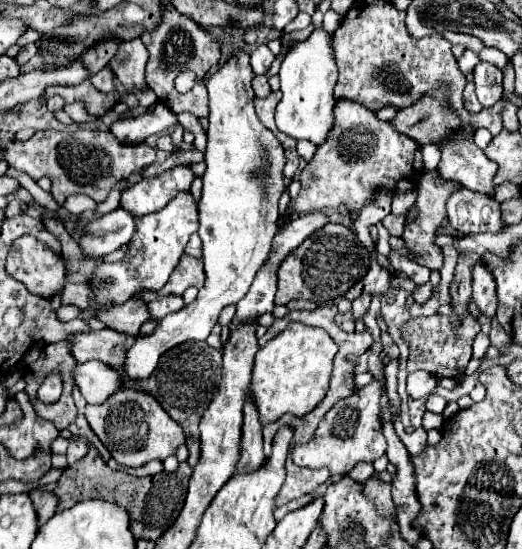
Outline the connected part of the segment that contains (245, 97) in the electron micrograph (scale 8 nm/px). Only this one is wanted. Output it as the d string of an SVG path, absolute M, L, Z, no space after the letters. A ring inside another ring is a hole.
M234 48L232 58L208 80L210 94L210 126L208 126L208 146L206 146L206 172L202 176L202 198L200 210L200 238L202 238L202 260L206 272L206 284L198 292L194 304L164 316L150 336L138 338L134 346L126 352L124 370L130 378L148 378L158 366L160 354L168 348L178 346L188 340L206 340L218 322L218 314L228 306L236 304L246 296L254 274L268 258L272 238L278 230L278 194L256 184L260 180L246 180L244 190L236 192L236 174L282 174L286 164L286 154L272 130L268 130L256 116L254 90L252 90L252 66L250 56L242 48ZM246 164L254 168L246 170Z

